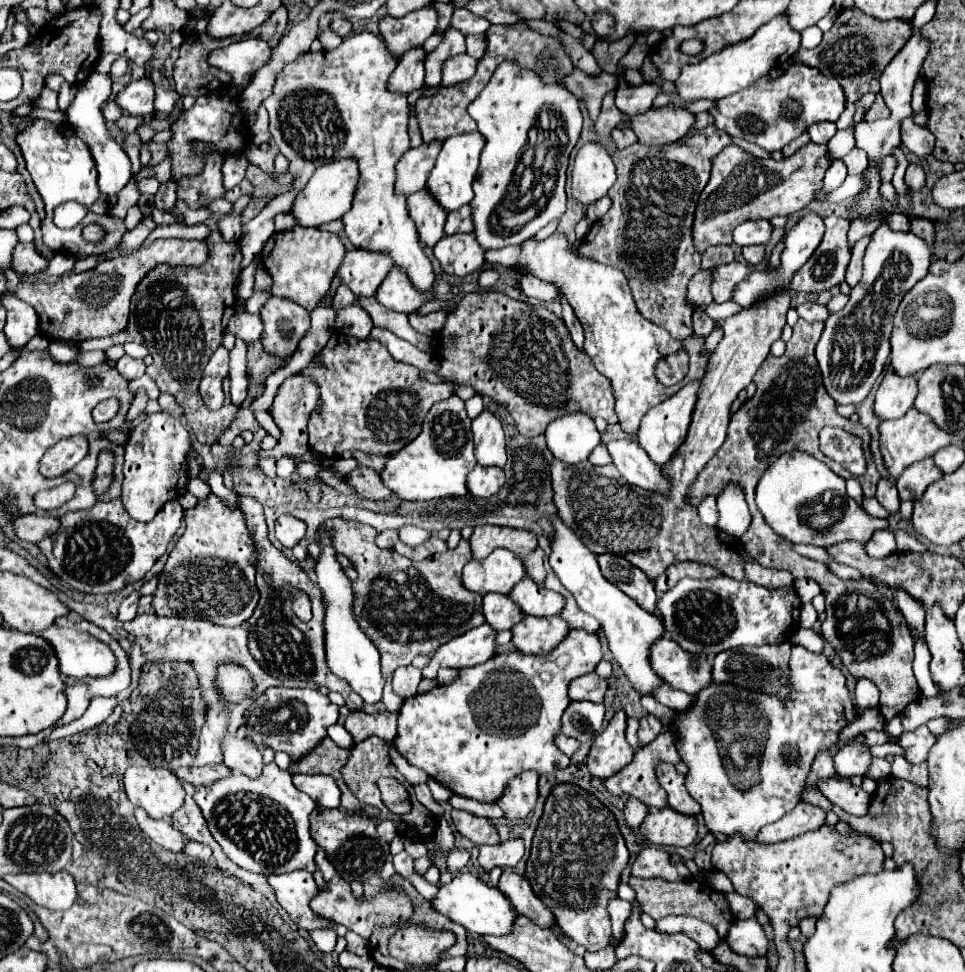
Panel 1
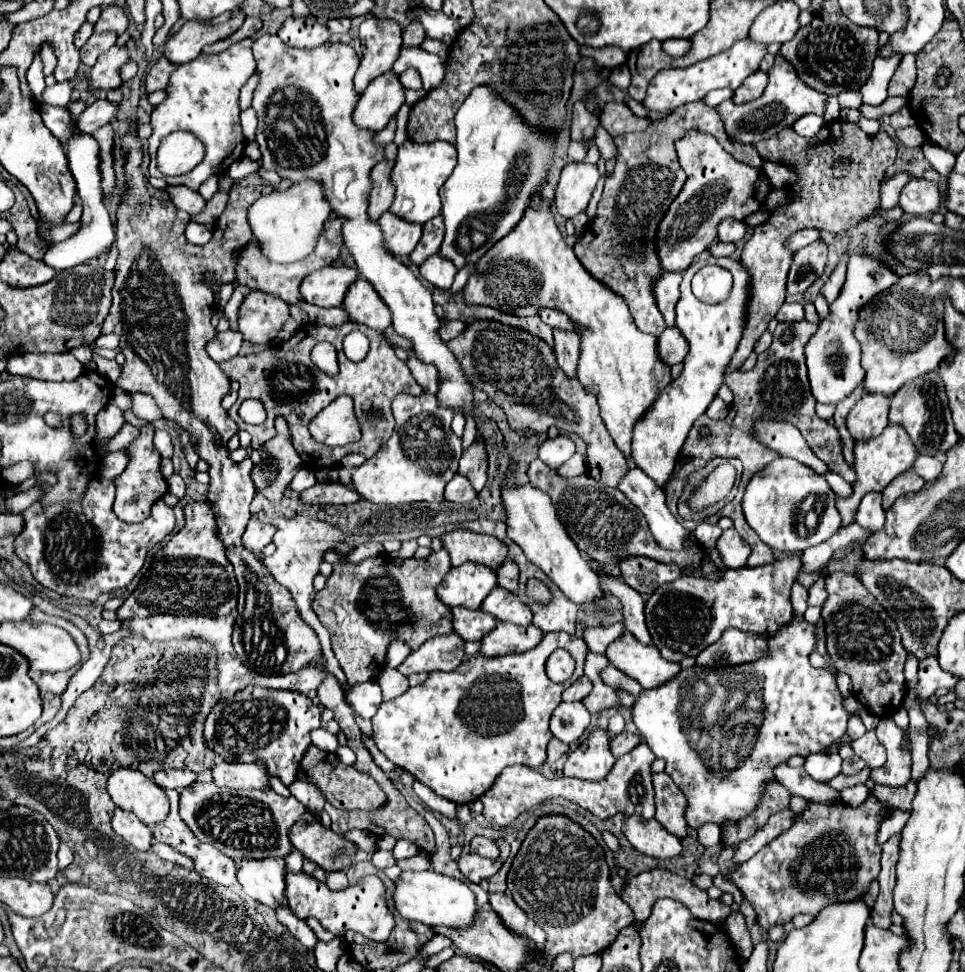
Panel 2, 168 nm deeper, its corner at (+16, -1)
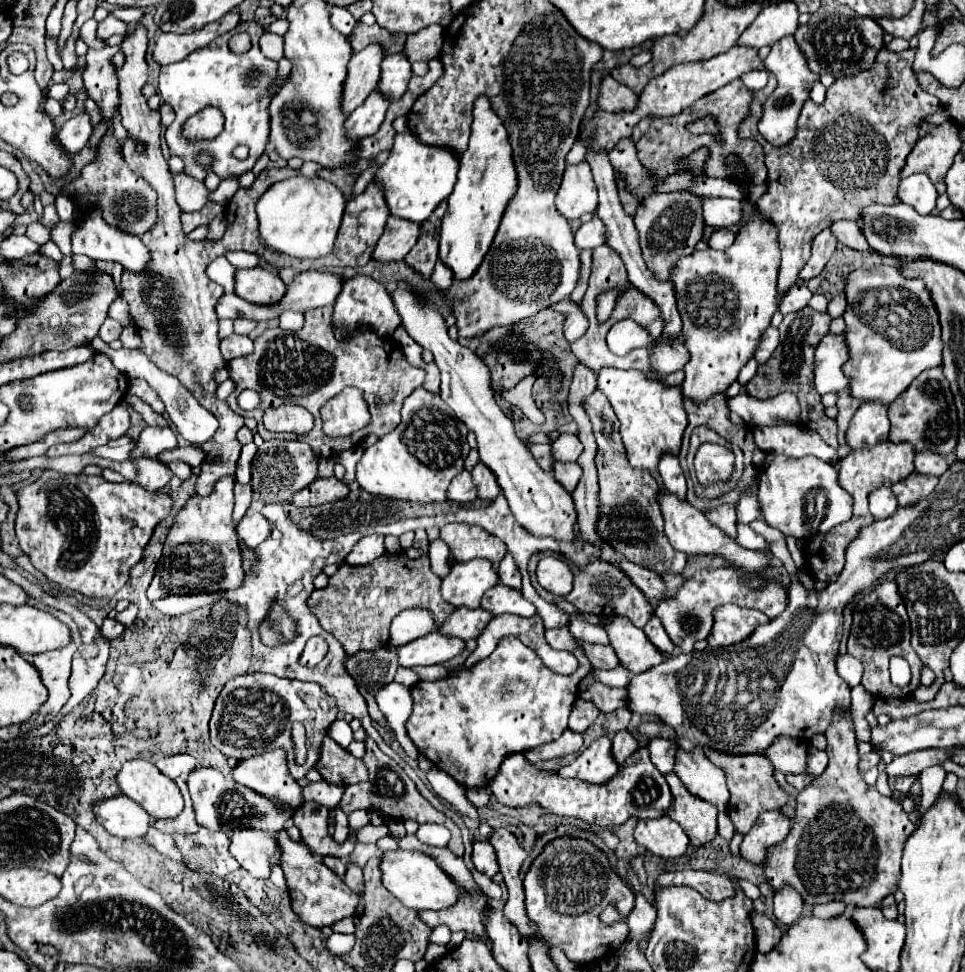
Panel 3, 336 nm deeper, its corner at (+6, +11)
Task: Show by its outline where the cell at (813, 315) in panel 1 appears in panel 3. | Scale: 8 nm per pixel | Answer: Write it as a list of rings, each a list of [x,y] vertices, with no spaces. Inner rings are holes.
[[[796,283],[784,297],[782,297],[782,303],[780,303],[780,313],[786,315],[790,311],[800,311],[808,305],[812,293],[810,289],[804,285],[804,283]]]

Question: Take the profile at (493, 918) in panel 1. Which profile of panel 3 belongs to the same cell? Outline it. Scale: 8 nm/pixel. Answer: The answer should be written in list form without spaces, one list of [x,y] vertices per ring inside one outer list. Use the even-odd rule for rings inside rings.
[[[386,851],[382,855],[380,869],[384,887],[410,909],[450,909],[460,899],[460,895],[466,893],[464,887],[454,883],[454,879],[450,879],[450,875],[446,875],[446,871],[442,871],[442,867],[438,867],[430,855],[424,855],[420,851]]]

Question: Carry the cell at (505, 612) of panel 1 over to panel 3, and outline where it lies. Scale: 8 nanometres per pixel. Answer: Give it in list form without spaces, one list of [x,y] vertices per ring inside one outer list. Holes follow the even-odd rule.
[[[458,607],[444,621],[440,633],[454,635],[454,637],[460,637],[460,639],[468,641],[472,637],[478,637],[484,631],[486,623],[490,623],[490,619],[492,619],[492,615],[486,609],[474,609],[474,611],[470,611],[470,607]]]

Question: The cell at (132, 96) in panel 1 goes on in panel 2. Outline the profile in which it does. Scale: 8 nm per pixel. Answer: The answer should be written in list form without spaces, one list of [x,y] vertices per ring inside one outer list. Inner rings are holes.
[[[98,99],[92,105],[88,105],[82,115],[74,119],[74,127],[80,133],[94,133],[98,127],[110,123],[110,119],[116,115],[116,109],[118,105],[112,105],[106,99]]]

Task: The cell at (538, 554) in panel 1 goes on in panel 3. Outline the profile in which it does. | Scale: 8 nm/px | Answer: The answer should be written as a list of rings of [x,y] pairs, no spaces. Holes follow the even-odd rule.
[[[508,553],[502,563],[498,565],[498,575],[500,575],[500,583],[506,585],[506,587],[514,587],[514,589],[520,589],[522,585],[522,575],[518,571],[518,565],[514,563],[514,557]]]

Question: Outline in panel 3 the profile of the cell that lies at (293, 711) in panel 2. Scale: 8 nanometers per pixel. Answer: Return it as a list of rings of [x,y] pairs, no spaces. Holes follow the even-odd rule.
[[[248,673],[230,679],[216,699],[210,719],[210,741],[226,757],[248,759],[268,749],[282,747],[286,739],[286,725],[300,721],[308,735],[308,759],[304,765],[300,765],[300,769],[292,769],[292,777],[302,779],[318,761],[322,739],[336,715],[338,707],[334,699],[330,699],[330,695],[318,683],[280,679],[268,673]]]

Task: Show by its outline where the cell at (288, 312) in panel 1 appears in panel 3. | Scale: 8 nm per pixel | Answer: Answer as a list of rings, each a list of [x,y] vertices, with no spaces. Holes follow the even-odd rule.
[[[238,269],[236,295],[246,299],[248,303],[278,303],[278,299],[286,295],[286,285],[272,269]]]

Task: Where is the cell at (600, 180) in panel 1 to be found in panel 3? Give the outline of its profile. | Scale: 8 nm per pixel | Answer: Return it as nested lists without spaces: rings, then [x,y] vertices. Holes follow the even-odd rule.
[[[586,161],[566,165],[562,185],[556,195],[556,207],[568,221],[578,219],[582,213],[596,211],[598,193],[590,165]]]

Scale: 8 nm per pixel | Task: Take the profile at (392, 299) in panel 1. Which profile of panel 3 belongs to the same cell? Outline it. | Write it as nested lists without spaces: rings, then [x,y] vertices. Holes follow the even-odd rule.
[[[356,275],[352,279],[346,279],[334,303],[334,329],[338,337],[344,337],[358,325],[370,325],[372,331],[376,331],[382,337],[392,337],[394,329],[400,325],[400,315],[394,309],[390,293],[380,281],[374,281],[368,275]]]

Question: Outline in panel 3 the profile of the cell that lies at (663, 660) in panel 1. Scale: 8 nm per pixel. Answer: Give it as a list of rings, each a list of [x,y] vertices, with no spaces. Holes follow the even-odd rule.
[[[612,617],[606,627],[610,645],[614,647],[620,665],[624,665],[630,673],[648,671],[650,667],[662,663],[666,657],[650,643],[646,633],[640,627],[634,627],[626,617]]]

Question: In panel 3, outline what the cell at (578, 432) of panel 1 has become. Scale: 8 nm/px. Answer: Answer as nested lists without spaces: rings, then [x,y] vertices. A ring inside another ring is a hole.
[[[562,433],[552,443],[552,455],[556,461],[576,461],[580,453],[582,453],[582,443],[572,433]]]

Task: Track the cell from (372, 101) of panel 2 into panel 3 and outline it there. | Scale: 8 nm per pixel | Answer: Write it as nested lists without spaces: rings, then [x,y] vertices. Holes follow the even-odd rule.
[[[372,91],[368,99],[356,107],[346,119],[346,133],[350,139],[362,139],[366,135],[374,135],[390,107],[390,99],[386,99],[380,91]]]

